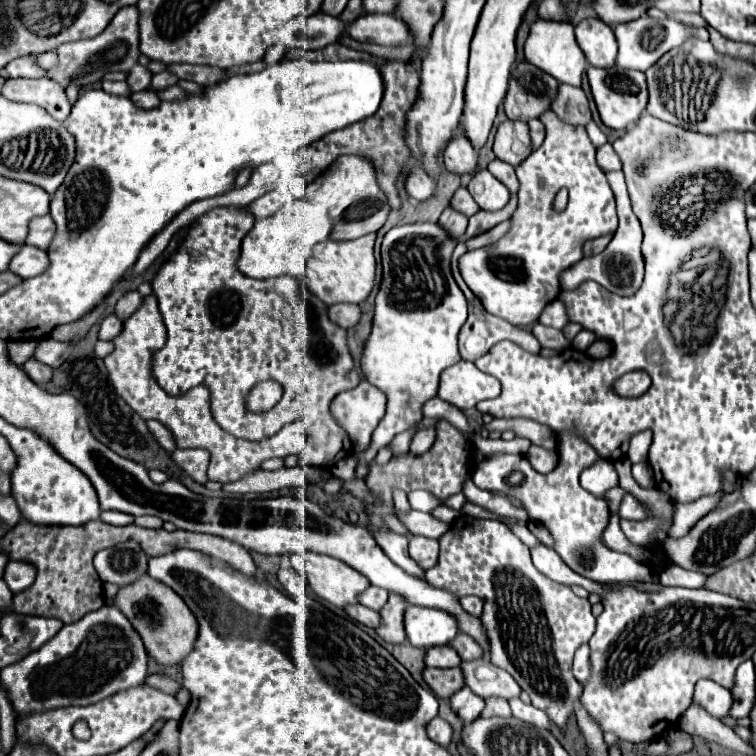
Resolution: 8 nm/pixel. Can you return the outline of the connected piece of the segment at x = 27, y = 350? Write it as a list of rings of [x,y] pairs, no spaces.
[[[28,340],[28,342],[8,342],[8,354],[10,354],[12,362],[14,362],[14,364],[18,364],[18,366],[22,366],[22,362],[34,354],[36,344],[40,344],[40,340]]]

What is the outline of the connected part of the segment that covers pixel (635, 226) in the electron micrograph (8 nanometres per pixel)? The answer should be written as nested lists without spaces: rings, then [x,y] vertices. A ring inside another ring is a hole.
[[[590,122],[586,126],[588,130],[588,136],[592,140],[592,144],[598,148],[598,154],[596,154],[596,160],[600,162],[600,168],[606,170],[606,178],[608,178],[608,184],[614,193],[616,208],[618,208],[618,218],[620,218],[620,224],[614,232],[614,238],[610,240],[610,244],[606,246],[604,252],[596,254],[596,256],[590,256],[590,258],[582,258],[578,264],[574,264],[572,268],[568,268],[564,274],[560,274],[560,282],[584,282],[584,280],[594,280],[598,284],[602,284],[604,288],[608,288],[610,292],[614,294],[620,294],[620,296],[630,296],[634,294],[640,284],[642,284],[642,276],[644,276],[644,262],[642,262],[642,254],[640,254],[640,242],[642,242],[642,228],[640,228],[640,222],[638,218],[634,216],[632,212],[632,206],[626,186],[626,180],[624,172],[620,170],[622,168],[622,162],[618,158],[618,154],[614,152],[612,144],[606,144],[606,136],[604,132],[594,124]]]

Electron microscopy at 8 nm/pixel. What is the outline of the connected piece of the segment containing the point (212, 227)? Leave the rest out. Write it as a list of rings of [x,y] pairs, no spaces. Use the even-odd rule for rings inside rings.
[[[216,208],[204,216],[200,216],[192,228],[190,228],[190,234],[186,238],[186,242],[182,242],[180,246],[180,252],[176,252],[162,268],[160,272],[156,274],[156,278],[152,280],[152,290],[156,292],[158,296],[158,308],[160,308],[160,314],[164,318],[164,324],[166,324],[166,332],[168,332],[168,340],[164,344],[162,350],[158,350],[154,354],[154,378],[156,382],[166,390],[166,394],[186,394],[190,392],[192,388],[196,386],[206,386],[210,390],[210,410],[212,410],[212,416],[214,420],[220,424],[222,430],[230,432],[232,436],[236,438],[244,438],[244,440],[264,440],[264,438],[270,438],[274,436],[280,428],[284,428],[286,424],[292,424],[296,420],[304,420],[306,422],[306,432],[308,432],[308,438],[306,438],[306,452],[302,454],[302,468],[310,468],[310,466],[320,466],[320,468],[332,468],[338,460],[350,456],[350,450],[352,450],[352,440],[348,436],[348,432],[344,432],[344,428],[336,422],[336,418],[332,416],[330,412],[330,404],[332,400],[342,392],[346,390],[346,386],[358,386],[360,384],[360,372],[356,370],[354,366],[354,360],[352,360],[352,354],[348,350],[348,332],[344,328],[340,328],[338,324],[334,324],[332,320],[328,320],[328,334],[318,334],[318,344],[314,342],[314,336],[312,336],[312,330],[308,328],[308,320],[306,320],[306,308],[304,308],[304,300],[302,300],[302,292],[300,292],[300,280],[298,278],[292,278],[292,276],[282,276],[282,278],[270,278],[270,280],[254,280],[246,274],[242,274],[238,270],[238,258],[240,258],[240,240],[244,238],[244,234],[252,228],[254,224],[254,218],[244,212],[242,208]],[[280,318],[282,318],[282,324],[286,322],[286,332],[280,332]],[[264,380],[276,380],[282,384],[284,388],[284,396],[282,400],[270,408],[268,412],[250,412],[244,404],[244,398],[248,396],[248,392],[254,388],[254,384],[258,382],[264,382]]]

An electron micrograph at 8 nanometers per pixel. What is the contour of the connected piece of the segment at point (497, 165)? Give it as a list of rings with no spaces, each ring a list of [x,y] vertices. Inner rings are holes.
[[[494,160],[488,164],[488,170],[512,192],[512,194],[518,194],[518,188],[520,188],[520,182],[516,178],[516,172],[510,164],[502,162],[502,160]]]

